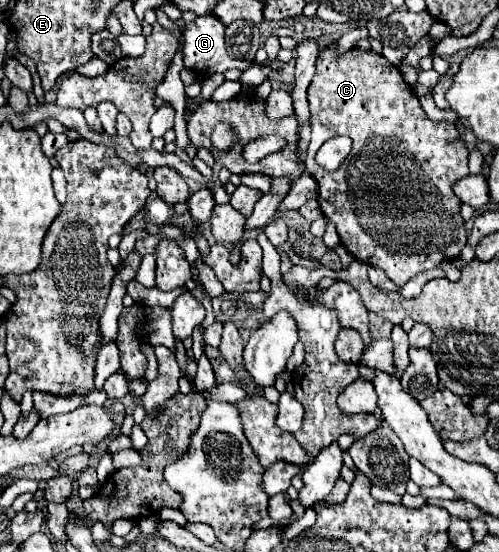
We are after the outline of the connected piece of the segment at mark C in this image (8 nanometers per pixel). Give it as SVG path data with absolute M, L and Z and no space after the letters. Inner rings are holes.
M335 42L319 52L317 72L307 90L307 98L311 110L311 142L305 166L317 180L317 202L321 212L335 226L341 244L349 250L349 254L363 264L381 268L397 286L403 286L419 272L457 258L467 242L467 232L461 218L461 200L453 194L453 184L469 174L469 150L455 124L431 122L425 116L413 88L403 80L401 72L385 60L385 56L361 48L351 48L345 54L337 54ZM335 134L347 134L353 140L351 154L335 172L313 170L317 150ZM425 184L431 186L429 194L423 190Z

